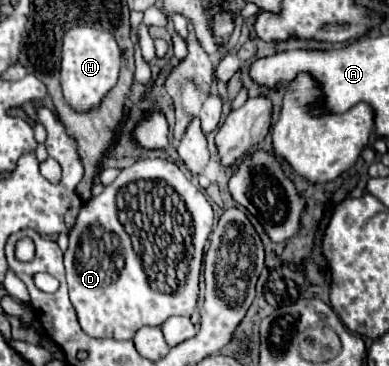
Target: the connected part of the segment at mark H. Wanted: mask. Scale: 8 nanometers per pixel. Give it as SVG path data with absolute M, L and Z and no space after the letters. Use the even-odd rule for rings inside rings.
M80 22L71 28L61 46L60 83L67 104L75 110L91 110L115 86L121 68L121 52L109 31L97 30L93 24Z

